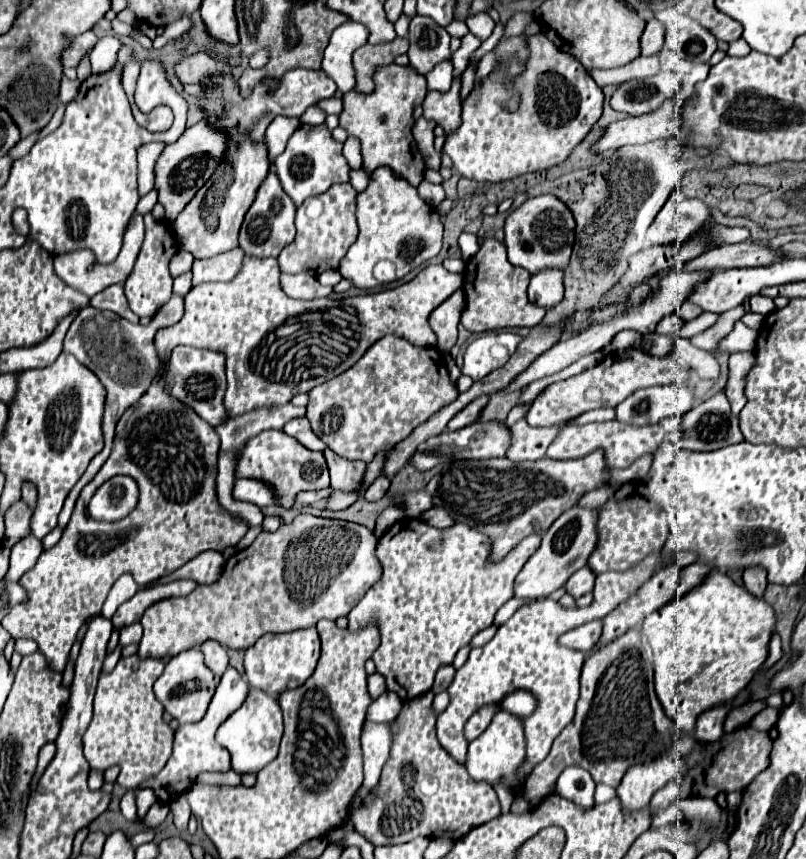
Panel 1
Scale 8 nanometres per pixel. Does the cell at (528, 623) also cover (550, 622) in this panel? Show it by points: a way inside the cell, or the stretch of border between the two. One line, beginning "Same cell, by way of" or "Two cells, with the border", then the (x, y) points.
Same cell, by way of (537, 617)

